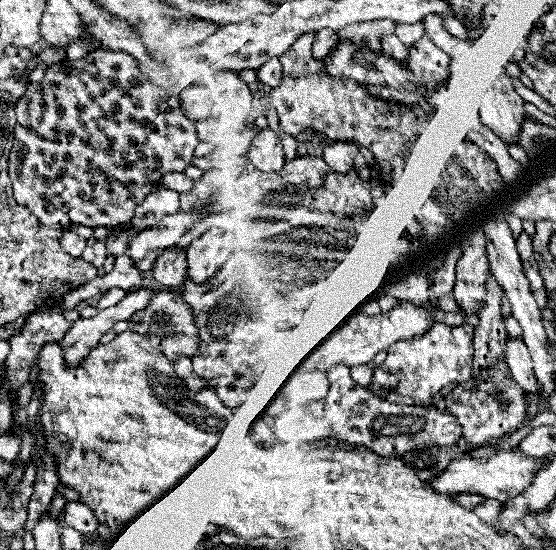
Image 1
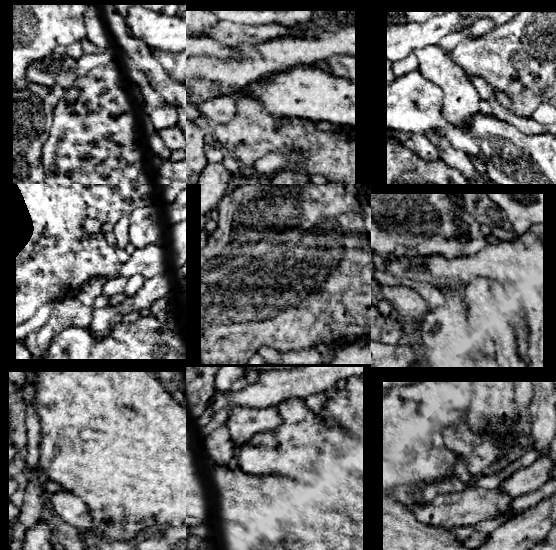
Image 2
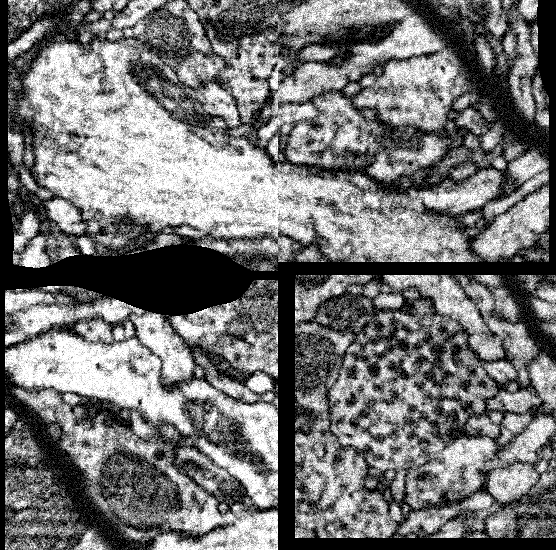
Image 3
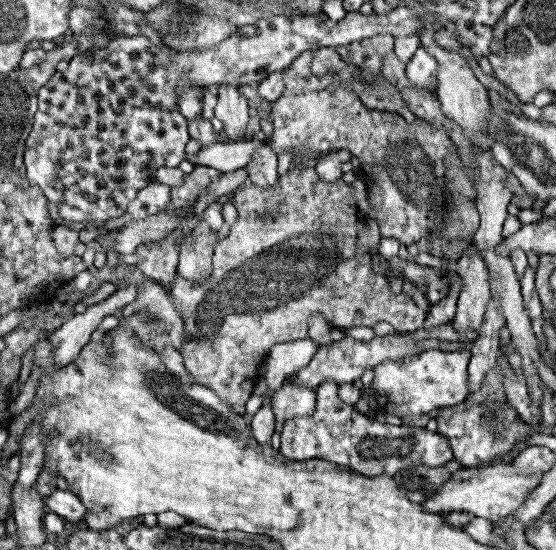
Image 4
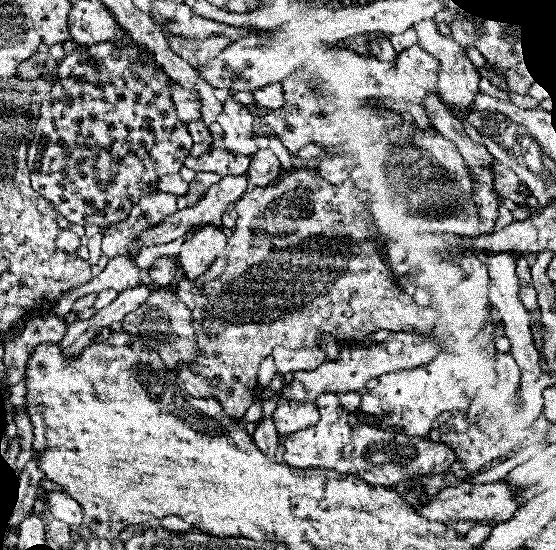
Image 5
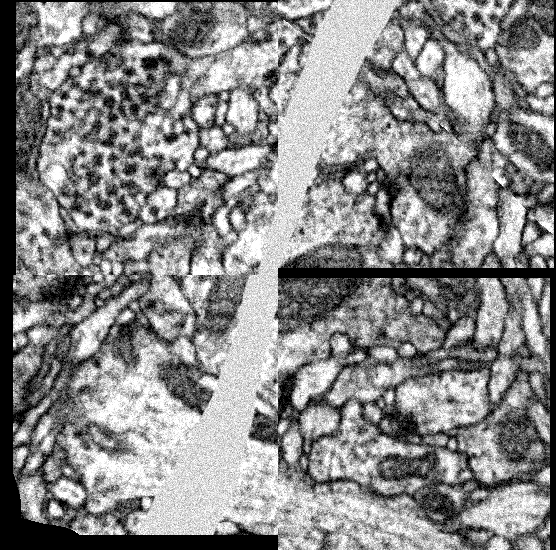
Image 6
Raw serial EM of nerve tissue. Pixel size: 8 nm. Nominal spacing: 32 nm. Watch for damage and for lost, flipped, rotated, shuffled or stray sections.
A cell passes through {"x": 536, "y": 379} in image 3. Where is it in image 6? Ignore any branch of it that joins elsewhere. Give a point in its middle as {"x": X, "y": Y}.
{"x": 243, "y": 109}

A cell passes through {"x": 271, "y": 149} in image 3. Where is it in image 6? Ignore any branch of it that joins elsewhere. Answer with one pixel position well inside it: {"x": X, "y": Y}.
{"x": 293, "y": 443}

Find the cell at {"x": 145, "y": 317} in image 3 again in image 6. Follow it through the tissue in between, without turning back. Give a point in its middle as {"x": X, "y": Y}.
{"x": 468, "y": 91}

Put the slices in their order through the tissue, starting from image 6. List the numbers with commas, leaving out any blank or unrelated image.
6, 4, 1, 5, 2, 3

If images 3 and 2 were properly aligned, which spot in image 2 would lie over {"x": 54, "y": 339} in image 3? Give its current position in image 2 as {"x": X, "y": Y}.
{"x": 300, "y": 71}

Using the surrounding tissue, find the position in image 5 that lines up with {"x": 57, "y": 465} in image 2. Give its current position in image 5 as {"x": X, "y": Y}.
{"x": 47, "y": 463}

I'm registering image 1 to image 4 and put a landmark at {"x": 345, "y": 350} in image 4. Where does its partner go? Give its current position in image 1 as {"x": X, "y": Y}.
{"x": 356, "y": 328}

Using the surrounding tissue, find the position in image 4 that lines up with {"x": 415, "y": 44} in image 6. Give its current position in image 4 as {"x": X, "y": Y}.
{"x": 405, "y": 51}

